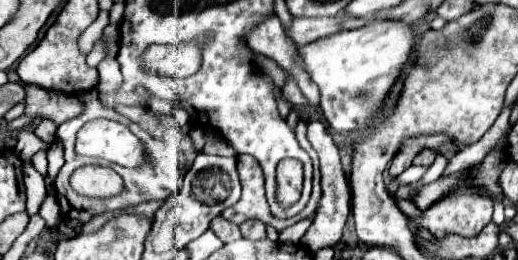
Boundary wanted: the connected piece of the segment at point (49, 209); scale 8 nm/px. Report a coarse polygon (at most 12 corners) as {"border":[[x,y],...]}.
{"border":[[52,192],[44,198],[38,214],[48,228],[60,224],[60,208]]}

